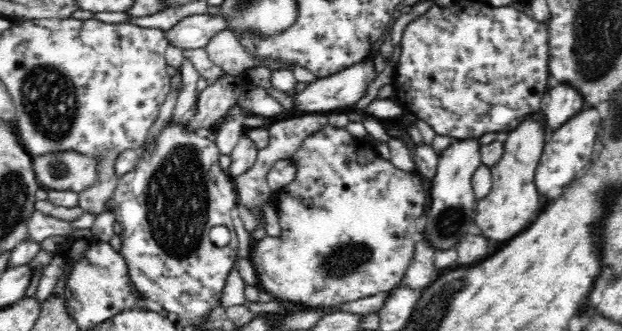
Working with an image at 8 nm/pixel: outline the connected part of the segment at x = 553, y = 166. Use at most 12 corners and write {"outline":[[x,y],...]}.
{"outline":[[581,109],[548,132],[535,168],[545,200],[584,173],[599,110]]}

